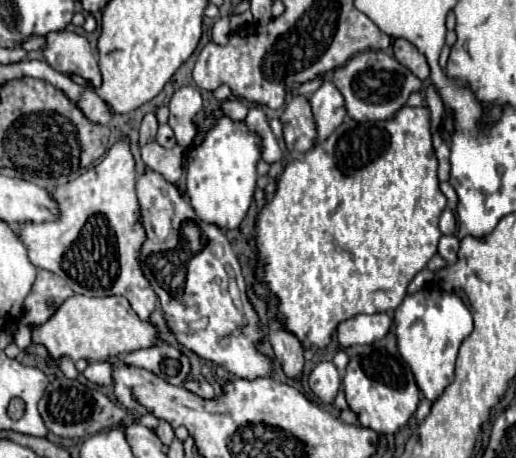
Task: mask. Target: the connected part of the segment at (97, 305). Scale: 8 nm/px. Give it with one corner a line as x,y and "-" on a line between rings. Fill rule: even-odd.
72,296
68,298
48,322
40,326
30,326
32,344
42,344
50,358
48,364
58,368
64,356
70,356
74,362
84,360
108,360
116,354
134,352
140,348
148,348
156,342
156,328
150,322
142,322
128,300
122,296
110,298
90,298
90,296

